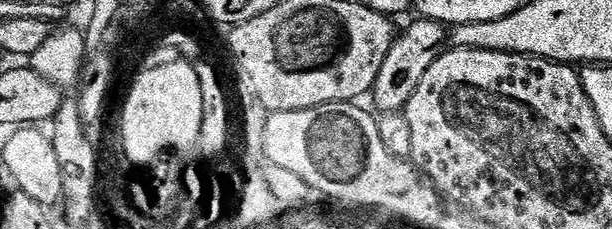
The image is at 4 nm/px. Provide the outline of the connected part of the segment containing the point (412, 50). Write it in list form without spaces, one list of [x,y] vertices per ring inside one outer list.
[[[415,18],[404,32],[402,29],[396,35],[389,54],[385,54],[385,62],[381,62],[381,70],[377,70],[375,87],[370,91],[380,113],[403,112],[406,109],[409,98],[413,98],[413,90],[417,90],[417,86],[421,86],[421,78],[425,78],[425,70],[437,62],[448,40],[448,25],[422,18]]]

